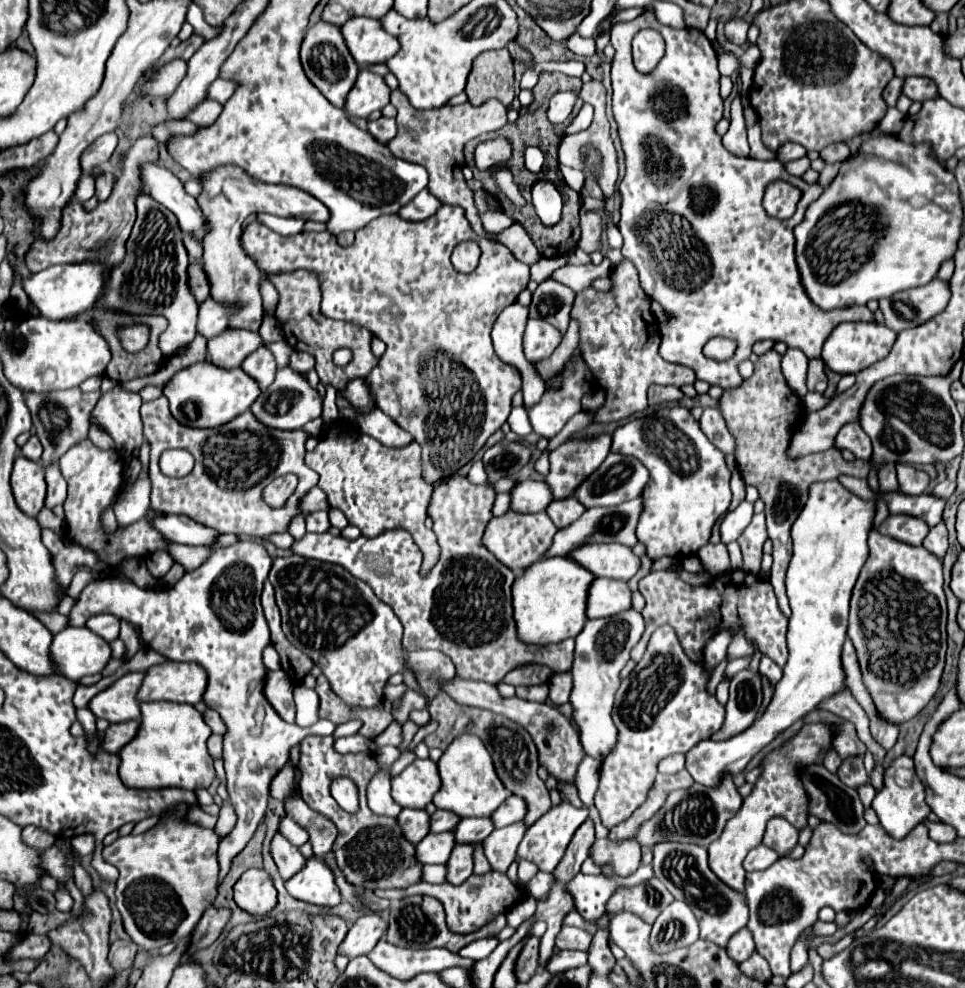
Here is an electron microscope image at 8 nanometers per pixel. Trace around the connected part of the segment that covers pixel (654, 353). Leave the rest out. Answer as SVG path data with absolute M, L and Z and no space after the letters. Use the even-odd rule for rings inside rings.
M623 258L611 272L611 290L595 292L585 288L575 294L571 318L579 322L579 350L585 358L595 388L605 392L605 404L593 412L599 424L619 422L631 414L643 412L647 404L647 388L651 384L685 386L695 382L693 370L665 362L659 356L657 320L651 316L651 296L641 290L637 268Z

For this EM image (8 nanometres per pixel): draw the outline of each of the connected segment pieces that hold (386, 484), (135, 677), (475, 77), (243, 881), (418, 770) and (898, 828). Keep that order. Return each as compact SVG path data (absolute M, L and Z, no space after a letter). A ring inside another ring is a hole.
M333 422L313 452L307 452L305 464L319 474L319 488L327 494L329 506L341 510L349 524L357 526L363 536L377 536L385 530L405 528L425 554L427 562L423 572L427 574L439 558L439 546L435 534L425 528L427 506L433 486L421 478L421 446L411 442L403 448L389 448L375 438L361 434L353 424Z
M131 672L113 682L109 688L99 692L91 702L89 710L111 724L115 722L127 722L137 720L141 716L139 704L137 704L137 690L143 682L143 672Z
M507 48L489 50L473 60L465 92L473 106L485 102L485 98L497 98L509 106L515 98L513 92L513 62ZM511 74L511 76L509 76Z
M247 870L235 884L235 902L251 916L267 916L277 906L277 890L265 870Z
M415 760L401 774L393 778L393 800L401 808L425 808L441 780L437 774L437 764L433 760Z
M899 756L885 770L885 784L883 784L883 790L879 790L873 800L873 810L877 812L879 822L885 828L885 832L895 840L903 840L917 824L921 824L929 816L931 810L925 804L925 786L921 784L921 780L915 774L913 758Z

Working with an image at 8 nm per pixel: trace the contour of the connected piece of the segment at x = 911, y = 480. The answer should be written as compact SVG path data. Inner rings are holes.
M897 464L897 480L899 480L899 490L903 494L923 494L925 488L931 484L931 478L927 472L917 470L915 466L909 464Z

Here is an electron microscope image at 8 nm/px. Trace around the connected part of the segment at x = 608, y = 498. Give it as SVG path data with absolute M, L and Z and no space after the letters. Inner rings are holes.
M611 452L605 462L581 484L581 490L577 490L575 498L585 506L585 508L593 508L593 506L617 506L629 498L637 498L641 496L641 490L645 488L649 480L649 470L633 456L623 456L623 454L615 454Z

